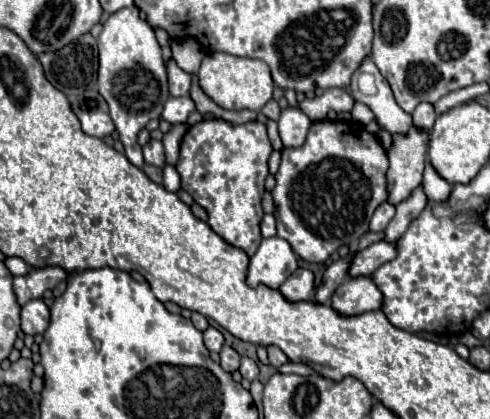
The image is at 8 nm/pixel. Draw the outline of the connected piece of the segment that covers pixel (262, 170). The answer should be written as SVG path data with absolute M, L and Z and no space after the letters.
M201 120L193 124L181 142L177 172L181 174L181 188L209 214L207 224L231 246L253 256L263 240L259 224L263 218L261 196L265 192L265 178L269 174L267 160L271 154L265 124L247 122L233 126L225 120Z

